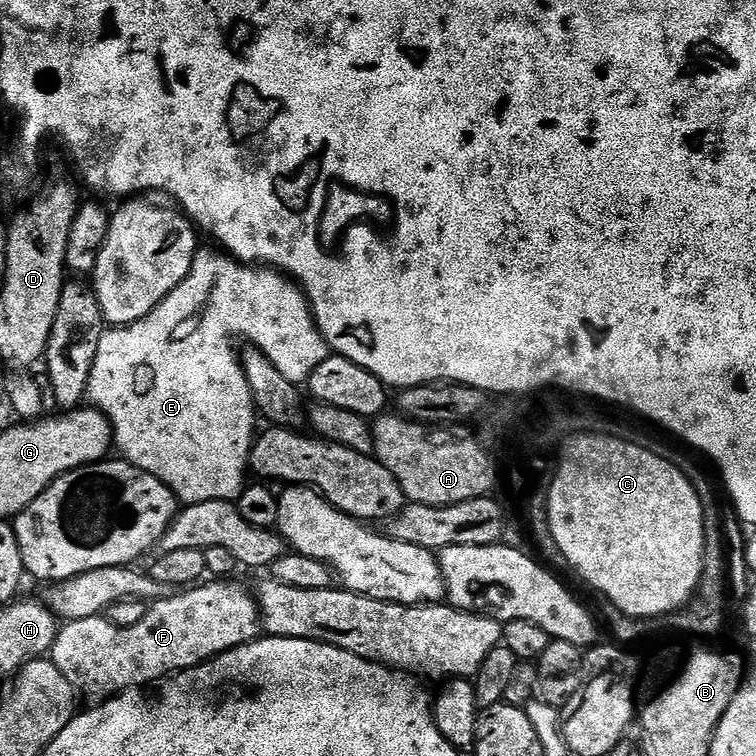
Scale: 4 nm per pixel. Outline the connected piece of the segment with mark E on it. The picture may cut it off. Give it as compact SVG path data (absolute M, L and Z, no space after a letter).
M201 247L197 251L194 262L190 266L188 277L149 316L133 324L109 327L101 334L98 352L95 355L93 368L90 370L87 391L87 399L90 401L91 407L100 409L112 421L114 444L118 452L120 448L119 455L128 463L133 464L135 468L141 468L142 471L149 472L151 476L157 476L175 494L177 501L184 506L198 502L210 502L211 500L230 500L233 502L239 500L246 487L244 471L246 473L249 471L252 445L258 432L258 427L256 428L258 413L255 407L250 406L249 397L247 395L236 396L236 388L243 389L245 387L244 371L240 365L238 347L236 348L235 342L232 341L231 334L224 332L224 320L220 316L237 316L240 321L260 328L286 356L284 371L292 379L293 384L297 386L303 385L307 381L308 375L314 370L318 370L318 366L322 366L322 362L330 355L328 344L325 342L323 334L318 330L316 319L312 316L312 307L308 304L308 297L304 295L303 288L295 280L289 278L283 271L271 266L245 264L235 260L233 256L229 256L223 250L212 248Z

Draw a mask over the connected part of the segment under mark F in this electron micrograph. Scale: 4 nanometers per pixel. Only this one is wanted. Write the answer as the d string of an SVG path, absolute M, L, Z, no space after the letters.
M204 582L170 594L164 600L157 600L145 611L138 626L119 628L103 615L69 620L57 631L50 659L58 666L58 670L62 670L66 682L70 682L77 693L100 696L96 698L111 698L125 692L127 688L152 686L175 673L186 672L232 648L251 644L261 635L262 624L258 619L255 595L249 589L247 592L240 584L228 583L232 582Z

